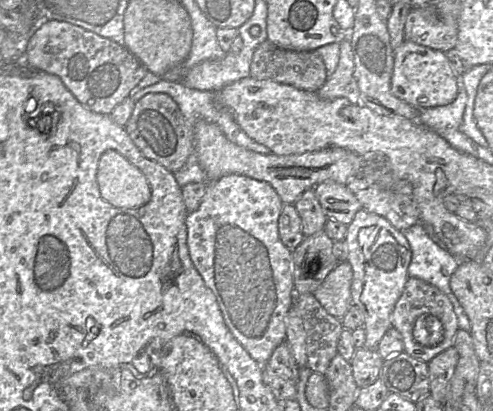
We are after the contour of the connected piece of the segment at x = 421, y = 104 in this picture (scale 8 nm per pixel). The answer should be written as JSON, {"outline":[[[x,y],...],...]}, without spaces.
{"outline":[[[404,40],[393,50],[393,58],[391,93],[418,110],[450,104],[462,88],[460,76],[454,73],[442,51]]]}

